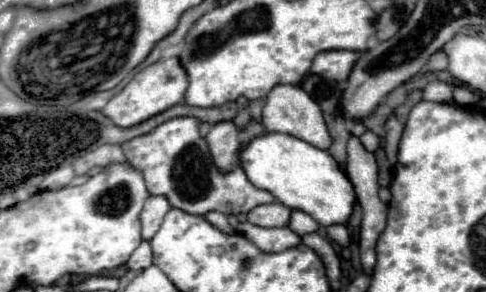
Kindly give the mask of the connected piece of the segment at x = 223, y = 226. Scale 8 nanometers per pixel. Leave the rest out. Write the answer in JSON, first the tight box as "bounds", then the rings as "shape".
{"bounds":[204,211,234,233],"shape":[[[210,211],[210,213],[206,213],[204,217],[206,217],[206,221],[210,221],[210,223],[212,223],[216,229],[220,229],[222,233],[234,233],[234,229],[230,227],[230,223],[228,223],[228,219],[226,219],[224,213]]]}

